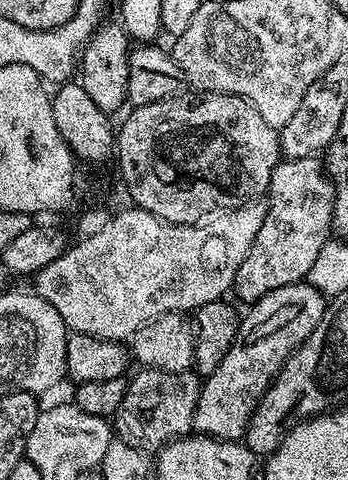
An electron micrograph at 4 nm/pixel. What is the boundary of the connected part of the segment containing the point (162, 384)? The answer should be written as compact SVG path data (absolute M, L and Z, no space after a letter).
M150 368L138 372L135 379L127 382L125 400L121 400L121 408L115 413L113 430L120 442L128 442L139 450L158 452L167 443L192 433L201 378L195 372L178 374Z

